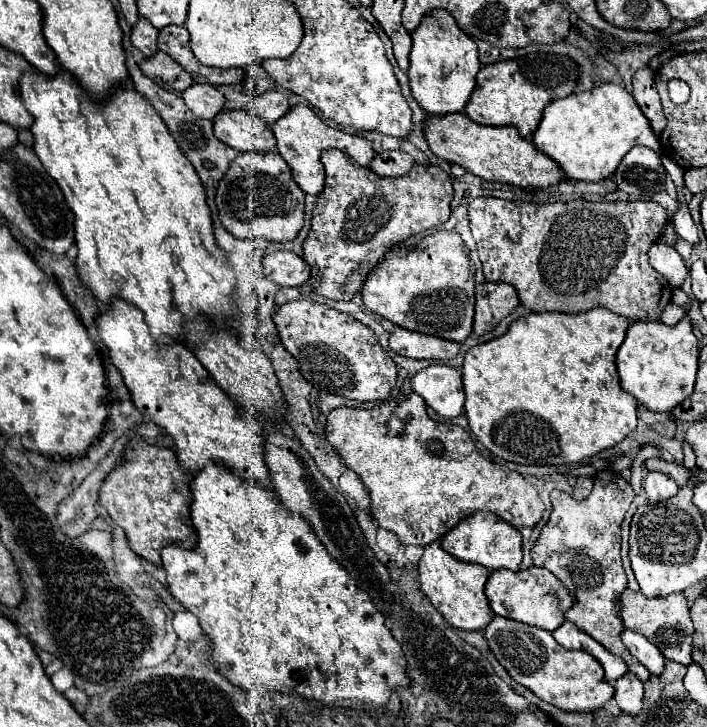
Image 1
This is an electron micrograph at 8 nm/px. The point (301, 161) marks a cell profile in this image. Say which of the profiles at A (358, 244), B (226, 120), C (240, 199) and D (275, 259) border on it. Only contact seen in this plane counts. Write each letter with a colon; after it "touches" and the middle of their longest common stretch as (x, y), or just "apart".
A: touches (340, 151)
B: touches (274, 137)
C: touches (290, 171)
D: apart

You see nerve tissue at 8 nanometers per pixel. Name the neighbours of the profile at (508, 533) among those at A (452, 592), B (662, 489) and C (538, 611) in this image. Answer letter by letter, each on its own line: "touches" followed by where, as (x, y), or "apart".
A: touches (460, 559)
B: apart
C: touches (506, 569)

